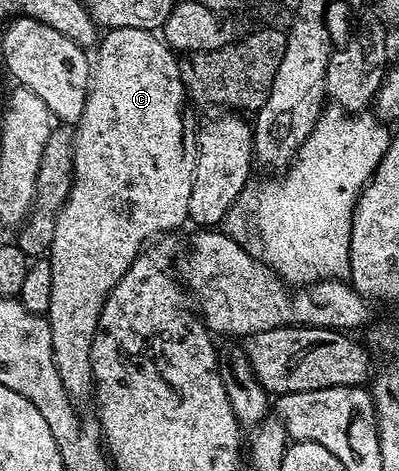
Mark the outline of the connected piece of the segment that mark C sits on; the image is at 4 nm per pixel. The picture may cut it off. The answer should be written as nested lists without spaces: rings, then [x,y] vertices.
[[[128,27],[110,28],[98,40],[98,49],[99,56],[93,59],[91,90],[73,131],[71,192],[59,211],[49,252],[52,296],[45,318],[53,337],[53,365],[57,365],[61,385],[75,401],[86,395],[88,398],[93,391],[93,337],[107,295],[125,277],[144,247],[188,222],[197,150],[197,123],[191,120],[192,108],[176,52],[156,32]]]

